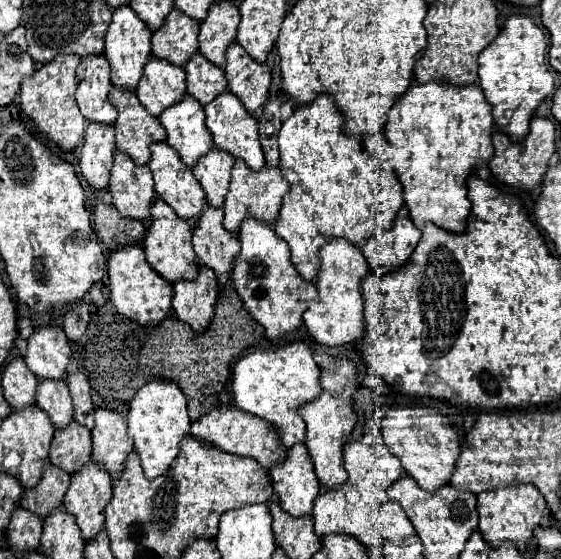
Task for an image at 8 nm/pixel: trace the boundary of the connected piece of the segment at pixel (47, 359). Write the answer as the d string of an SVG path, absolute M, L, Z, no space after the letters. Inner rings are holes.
M60 325L38 327L28 337L26 363L36 377L62 379L70 355L72 355L70 343Z

